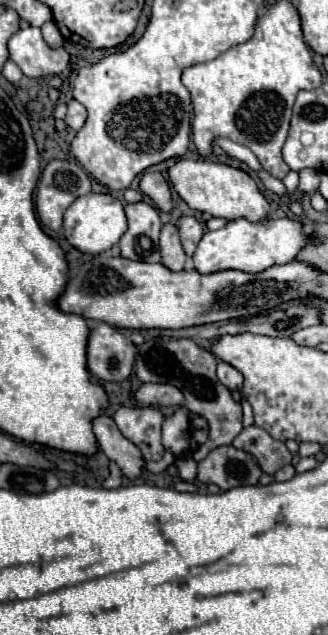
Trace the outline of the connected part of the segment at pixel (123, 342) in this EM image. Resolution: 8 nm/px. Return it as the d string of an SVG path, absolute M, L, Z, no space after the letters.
M100 323L88 339L88 371L100 381L124 381L132 373L136 345L116 327Z

